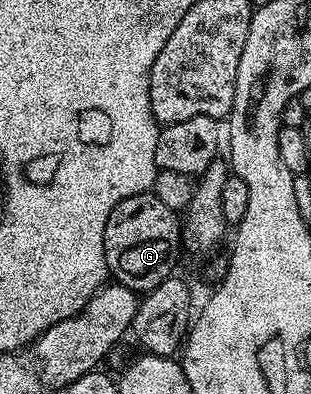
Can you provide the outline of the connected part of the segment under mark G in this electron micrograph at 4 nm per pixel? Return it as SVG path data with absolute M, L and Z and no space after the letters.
M150 191L128 197L112 209L108 217L108 225L104 225L104 257L109 278L122 287L127 287L139 293L152 290L156 285L175 274L174 266L178 263L182 245L182 225L179 212L168 209L160 197Z

